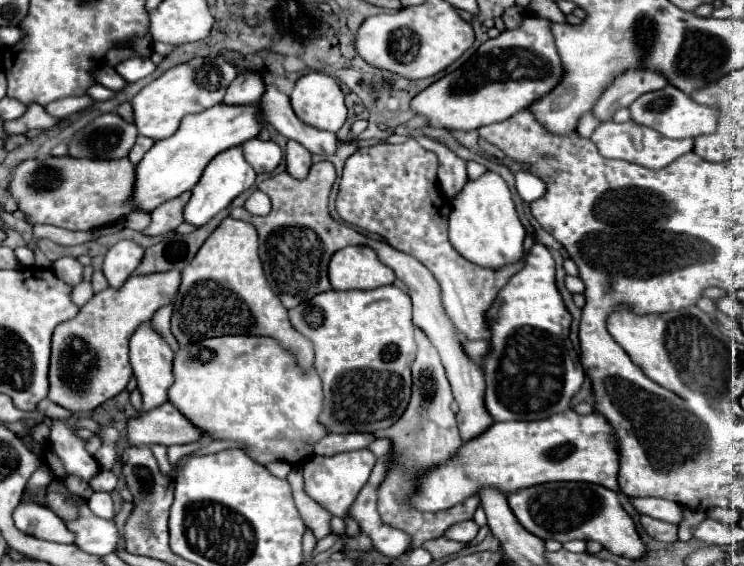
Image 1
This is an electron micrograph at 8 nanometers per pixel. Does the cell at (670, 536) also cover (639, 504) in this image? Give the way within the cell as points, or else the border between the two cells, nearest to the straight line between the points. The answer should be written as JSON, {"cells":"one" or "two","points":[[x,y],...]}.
{"cells":"two","points":[[641,516],[647,515],[653,517],[654,519],[659,519],[660,521],[666,521],[666,523],[671,523],[679,526]]}

